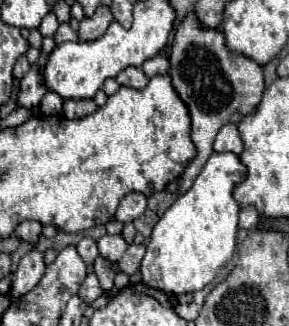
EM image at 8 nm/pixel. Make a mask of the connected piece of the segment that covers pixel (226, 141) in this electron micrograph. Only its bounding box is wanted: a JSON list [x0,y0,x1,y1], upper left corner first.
[213,123,243,155]

